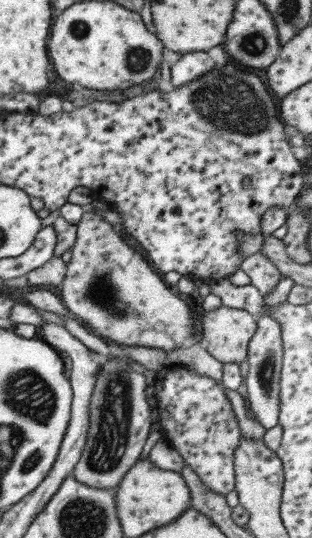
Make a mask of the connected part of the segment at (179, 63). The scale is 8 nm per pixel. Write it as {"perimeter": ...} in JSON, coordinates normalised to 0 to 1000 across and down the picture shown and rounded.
{"perimeter":[[[619,95],[580,102],[548,125],[545,147],[554,162],[593,158],[670,134],[686,125],[686,113],[651,95]]]}

